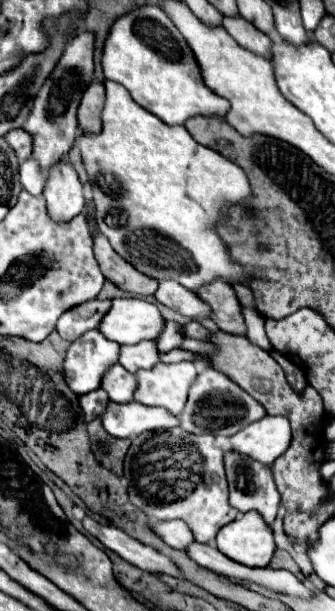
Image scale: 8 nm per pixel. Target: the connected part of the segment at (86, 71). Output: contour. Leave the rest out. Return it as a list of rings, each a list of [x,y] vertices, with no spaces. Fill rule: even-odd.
[[[80,32],[72,42],[66,44],[62,56],[56,62],[56,68],[50,72],[48,80],[36,94],[32,112],[24,122],[24,130],[28,130],[32,136],[32,146],[34,146],[32,156],[34,160],[38,160],[42,170],[50,170],[54,164],[64,160],[74,146],[74,140],[78,136],[76,110],[84,88],[88,88],[88,84],[94,78],[92,56],[94,56],[94,36],[90,32]]]

